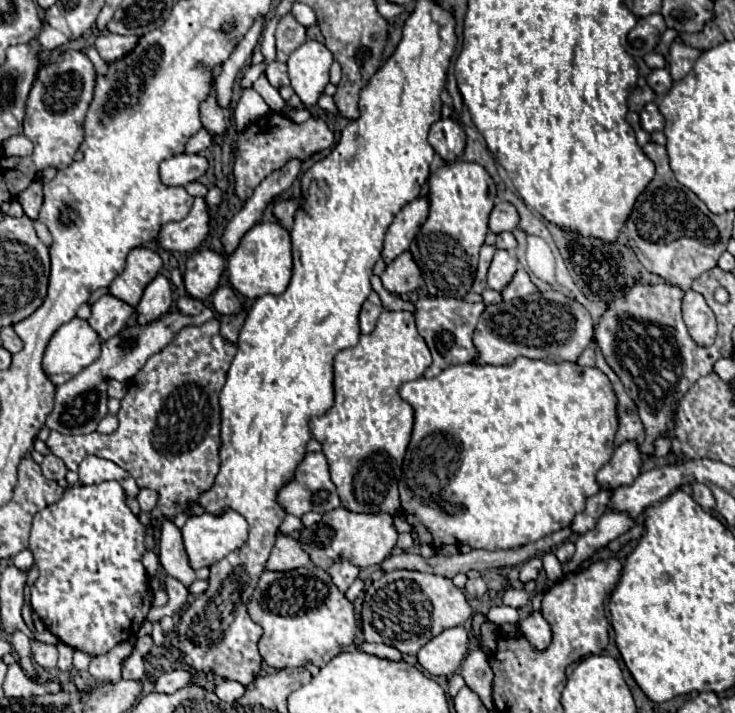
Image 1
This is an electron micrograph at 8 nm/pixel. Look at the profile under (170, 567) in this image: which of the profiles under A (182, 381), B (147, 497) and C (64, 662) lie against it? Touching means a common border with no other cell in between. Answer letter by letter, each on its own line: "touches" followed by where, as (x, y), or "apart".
A: touches (163, 520)
B: apart
C: apart

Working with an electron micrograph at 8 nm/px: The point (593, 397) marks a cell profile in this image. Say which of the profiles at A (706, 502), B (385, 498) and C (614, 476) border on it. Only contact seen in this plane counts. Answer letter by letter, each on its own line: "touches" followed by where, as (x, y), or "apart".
A: apart
B: touches (410, 436)
C: touches (601, 467)

